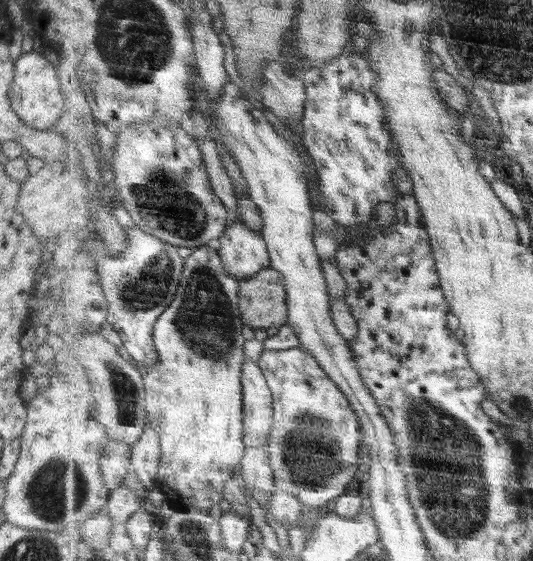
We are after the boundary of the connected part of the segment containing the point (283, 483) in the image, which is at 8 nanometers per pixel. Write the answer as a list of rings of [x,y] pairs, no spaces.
[[[304,347],[283,351],[264,350],[258,363],[269,380],[275,398],[275,423],[271,428],[268,449],[276,485],[281,491],[295,494],[312,513],[314,506],[326,506],[344,496],[348,484],[360,470],[364,434],[359,414],[350,404],[343,388],[333,381],[320,361]]]

